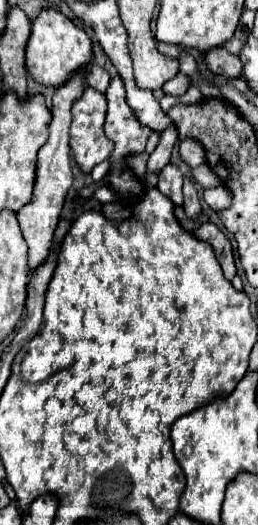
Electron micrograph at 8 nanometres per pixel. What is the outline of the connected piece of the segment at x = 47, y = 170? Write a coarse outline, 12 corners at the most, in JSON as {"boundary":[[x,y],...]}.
{"boundary":[[87,72],[53,96],[49,140],[39,150],[35,198],[17,212],[29,274],[49,256],[73,182],[71,106]]}

